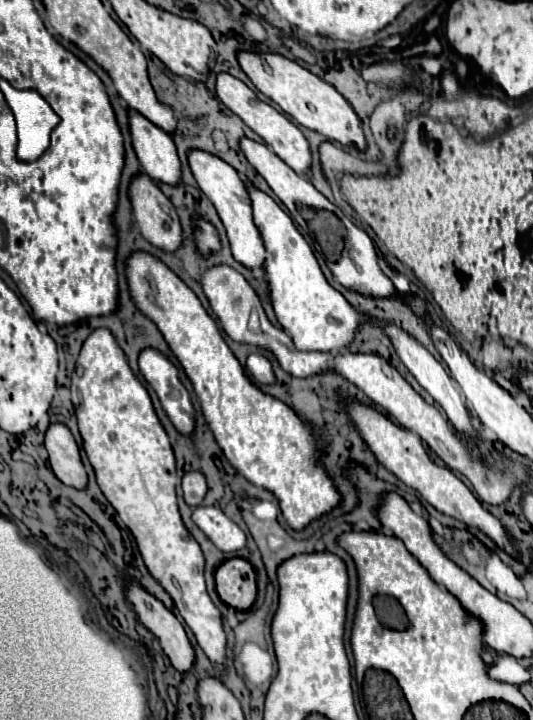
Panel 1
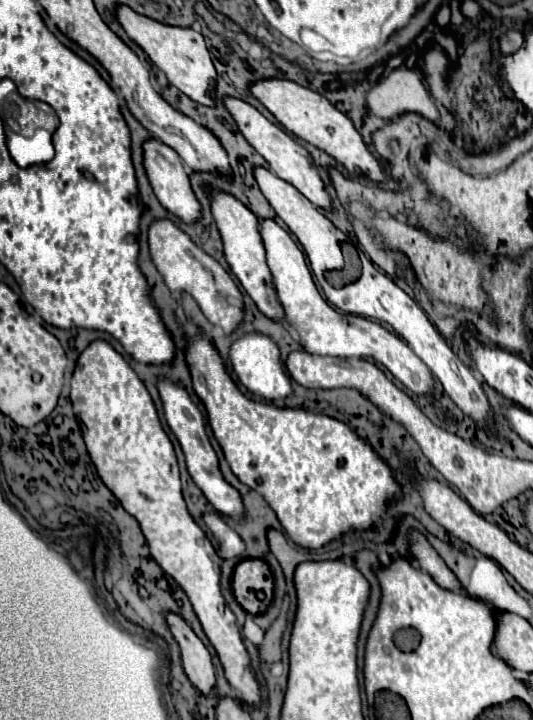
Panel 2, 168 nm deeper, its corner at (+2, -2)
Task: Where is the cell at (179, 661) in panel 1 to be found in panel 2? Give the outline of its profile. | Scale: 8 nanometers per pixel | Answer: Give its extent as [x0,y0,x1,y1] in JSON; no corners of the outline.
[165,612,215,694]

